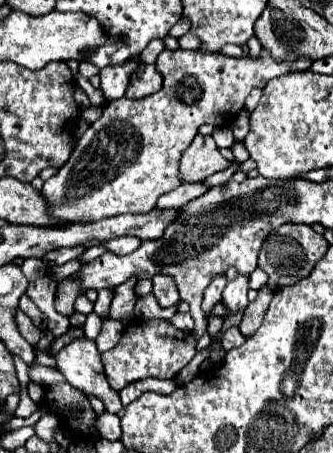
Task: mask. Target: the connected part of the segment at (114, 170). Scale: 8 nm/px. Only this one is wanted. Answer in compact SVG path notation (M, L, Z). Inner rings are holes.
M165 49L155 63L157 71L163 75L161 91L137 101L121 97L105 103L103 115L95 123L91 123L89 129L81 135L69 161L59 169L57 175L45 181L43 193L49 201L51 215L61 221L81 223L81 221L101 221L111 215L123 215L123 213L147 213L155 209L159 195L179 187L181 183L179 159L183 151L191 145L193 137L197 135L203 123L211 123L215 127L227 125L227 121L231 121L243 109L243 101L253 87L263 89L269 79L295 71L305 71L311 67L311 63L313 59L299 59L297 63L277 63L265 49L261 49L261 55L257 59L249 55L227 57L221 53Z

